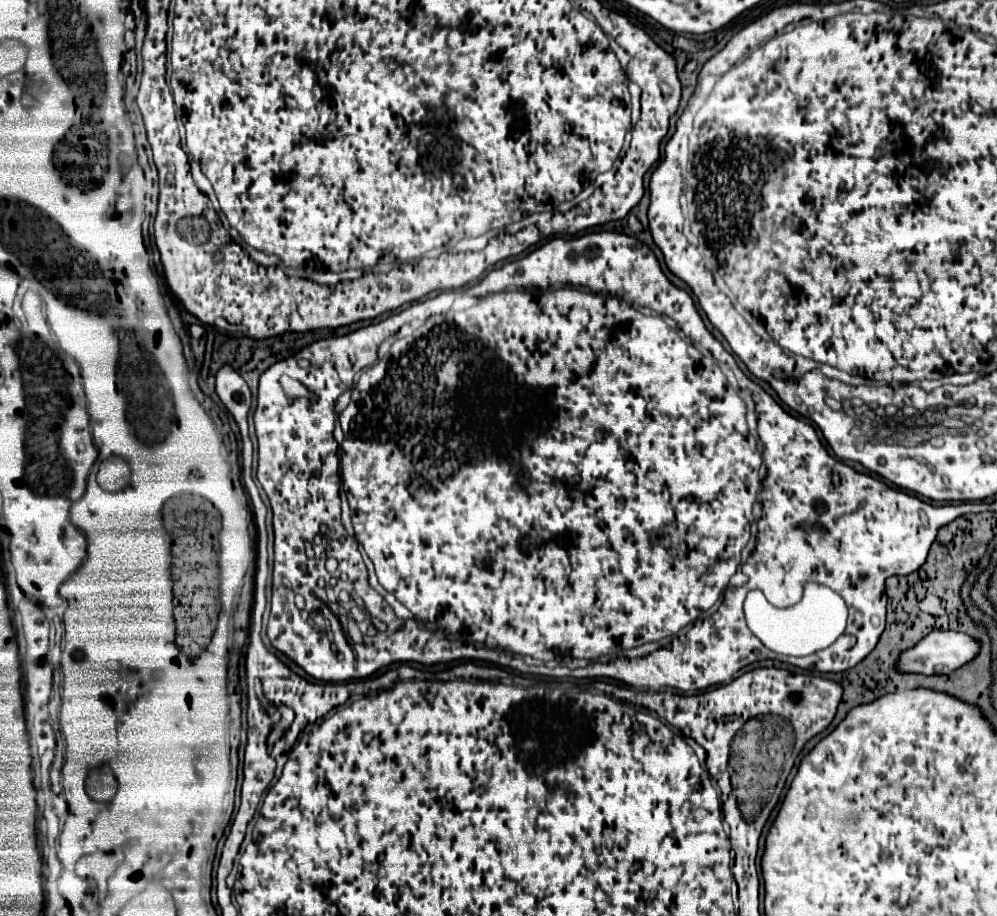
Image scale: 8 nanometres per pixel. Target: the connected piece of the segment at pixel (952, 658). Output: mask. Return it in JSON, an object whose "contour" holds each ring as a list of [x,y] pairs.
{"contour":[[[933,631],[913,649],[901,653],[899,671],[909,673],[951,673],[981,651],[981,641],[957,631]]]}

